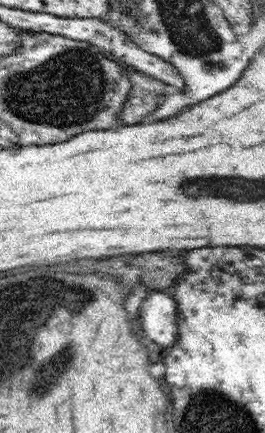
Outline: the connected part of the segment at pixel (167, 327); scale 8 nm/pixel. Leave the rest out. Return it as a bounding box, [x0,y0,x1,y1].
[140,291,177,348]

